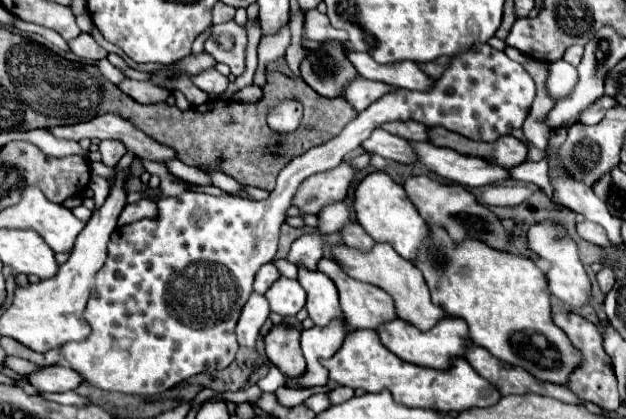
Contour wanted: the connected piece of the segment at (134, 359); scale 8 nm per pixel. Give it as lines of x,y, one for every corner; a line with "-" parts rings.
477,44
471,50
453,56
451,66
429,92
409,92
397,88
363,110
341,130
339,136
317,148
311,148
303,156
293,158
281,170
275,190
263,202
245,200
231,194
221,198
193,192
185,192
175,198
161,196
155,218
143,218
113,232
107,262
95,276
95,288
85,308
85,320
91,326
91,334
81,342
61,346
65,364
69,364
93,386
123,394
159,394
199,372
227,368
239,350
235,324
245,302
249,300
249,294
253,292
255,274
263,264
275,260
279,226
285,222
285,210
291,206
293,194
305,178
317,172
333,170
349,152
359,148
375,128
397,118
415,120
425,126
443,126
471,140
493,142
493,138
511,134
523,126
533,98
535,82
519,62
509,60
505,52
499,52
489,44

